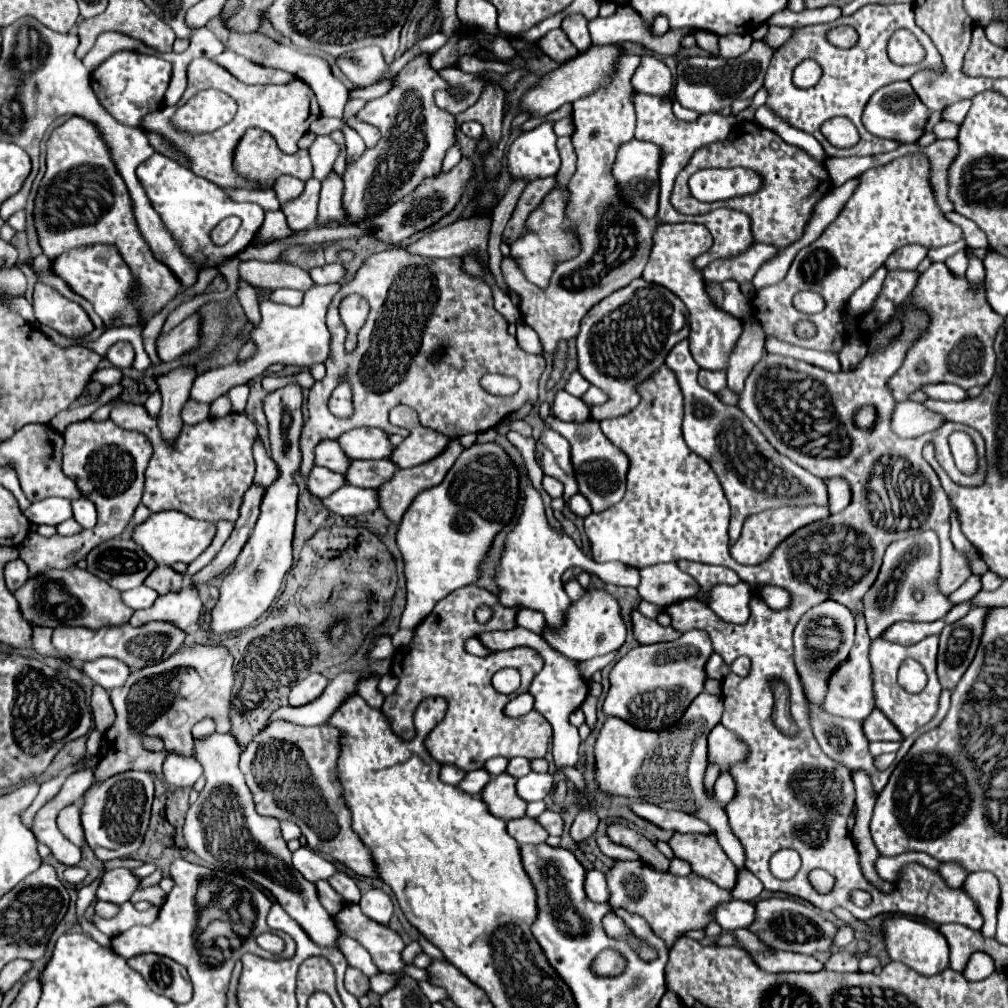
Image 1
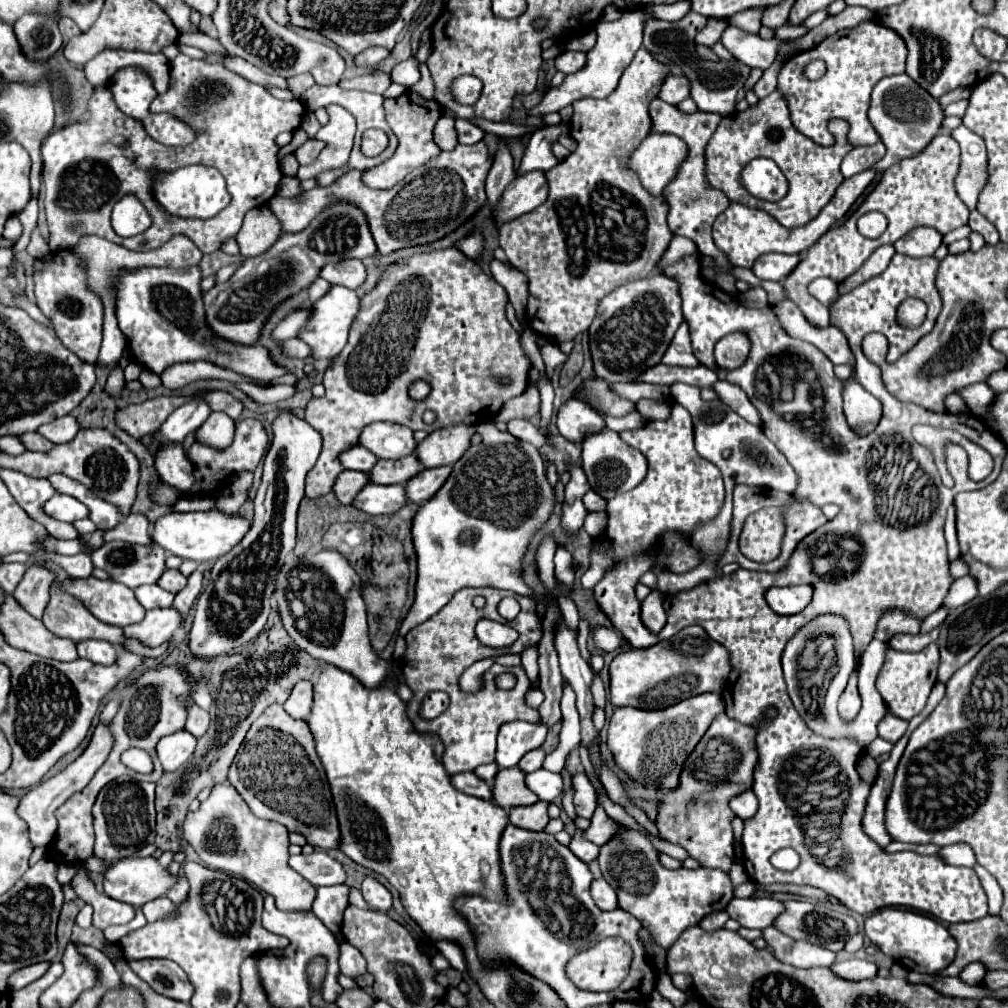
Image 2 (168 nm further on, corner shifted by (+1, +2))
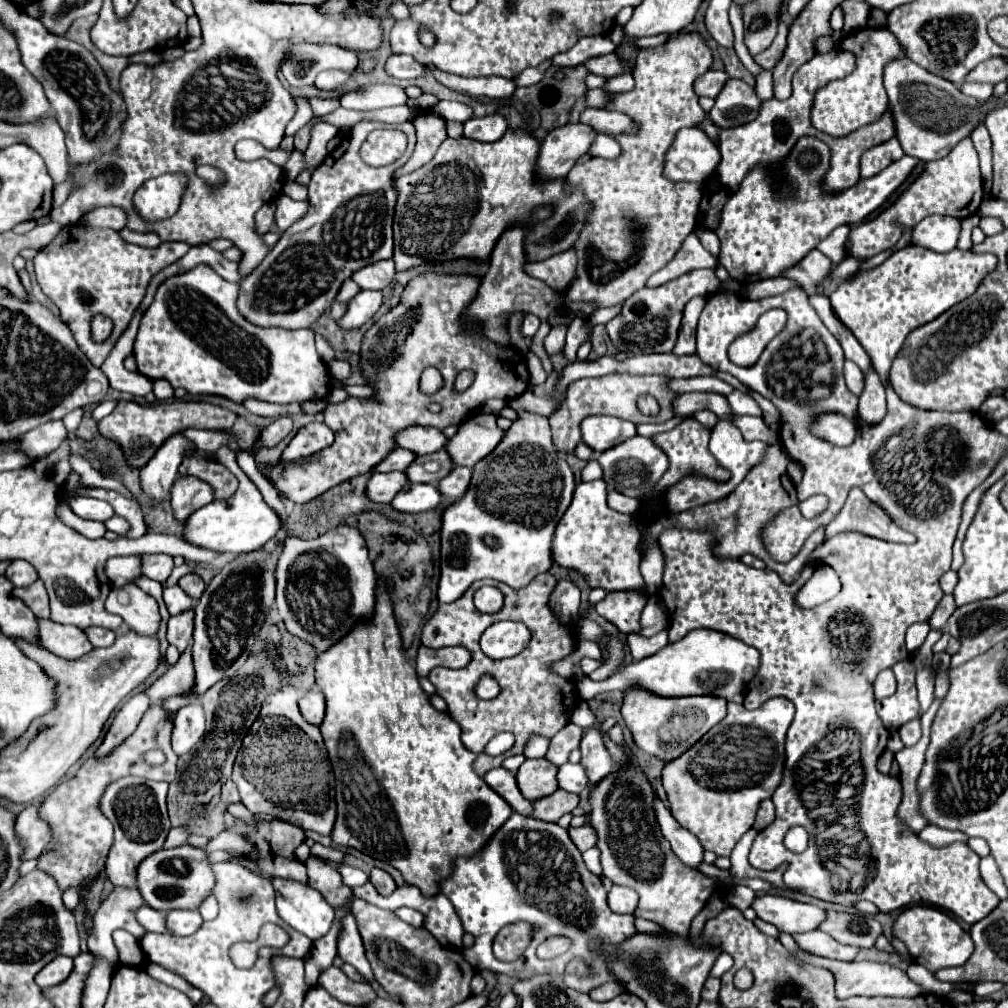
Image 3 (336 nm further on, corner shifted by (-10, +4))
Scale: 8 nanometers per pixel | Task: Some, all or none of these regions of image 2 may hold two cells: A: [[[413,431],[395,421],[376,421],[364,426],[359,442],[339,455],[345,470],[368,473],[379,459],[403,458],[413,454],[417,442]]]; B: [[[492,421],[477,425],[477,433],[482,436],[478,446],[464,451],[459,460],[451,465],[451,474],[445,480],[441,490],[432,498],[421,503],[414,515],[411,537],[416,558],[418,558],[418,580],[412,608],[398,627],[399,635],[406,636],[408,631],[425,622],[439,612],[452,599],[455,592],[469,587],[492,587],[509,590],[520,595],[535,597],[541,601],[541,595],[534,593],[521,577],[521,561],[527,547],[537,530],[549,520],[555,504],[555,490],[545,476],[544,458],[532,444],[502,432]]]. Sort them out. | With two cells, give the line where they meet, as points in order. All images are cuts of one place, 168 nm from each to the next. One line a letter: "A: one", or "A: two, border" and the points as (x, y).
A: two, border (357, 445), (360, 444), (379, 458)
B: one

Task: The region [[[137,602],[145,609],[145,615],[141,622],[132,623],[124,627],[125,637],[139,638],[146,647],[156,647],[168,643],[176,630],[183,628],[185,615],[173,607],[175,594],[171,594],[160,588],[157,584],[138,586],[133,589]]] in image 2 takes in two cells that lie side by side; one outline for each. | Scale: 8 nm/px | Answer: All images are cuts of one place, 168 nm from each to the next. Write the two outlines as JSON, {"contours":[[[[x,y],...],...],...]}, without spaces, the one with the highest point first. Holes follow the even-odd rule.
{"contours":[[[[157,584],[138,586],[133,589],[134,597],[145,611],[173,607],[175,594],[160,588]]],[[[174,607],[145,611],[141,622],[124,627],[125,637],[139,638],[146,647],[168,643],[176,630],[183,628],[185,615]]]]}

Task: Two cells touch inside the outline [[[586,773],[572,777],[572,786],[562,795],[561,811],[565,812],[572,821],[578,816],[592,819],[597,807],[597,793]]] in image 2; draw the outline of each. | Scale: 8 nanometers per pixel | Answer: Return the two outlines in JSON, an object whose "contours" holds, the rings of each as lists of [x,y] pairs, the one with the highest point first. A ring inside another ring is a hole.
{"contours":[[[[586,773],[576,774],[572,777],[572,785],[573,789],[575,789],[573,804],[577,816],[591,820],[597,807],[597,793],[588,779]]],[[[573,785],[570,786],[570,789],[567,792],[563,792],[562,795],[562,807],[561,811],[565,812],[572,821],[575,821],[578,818],[575,810],[575,806],[573,804],[573,798],[575,794],[575,789],[573,789]]]]}

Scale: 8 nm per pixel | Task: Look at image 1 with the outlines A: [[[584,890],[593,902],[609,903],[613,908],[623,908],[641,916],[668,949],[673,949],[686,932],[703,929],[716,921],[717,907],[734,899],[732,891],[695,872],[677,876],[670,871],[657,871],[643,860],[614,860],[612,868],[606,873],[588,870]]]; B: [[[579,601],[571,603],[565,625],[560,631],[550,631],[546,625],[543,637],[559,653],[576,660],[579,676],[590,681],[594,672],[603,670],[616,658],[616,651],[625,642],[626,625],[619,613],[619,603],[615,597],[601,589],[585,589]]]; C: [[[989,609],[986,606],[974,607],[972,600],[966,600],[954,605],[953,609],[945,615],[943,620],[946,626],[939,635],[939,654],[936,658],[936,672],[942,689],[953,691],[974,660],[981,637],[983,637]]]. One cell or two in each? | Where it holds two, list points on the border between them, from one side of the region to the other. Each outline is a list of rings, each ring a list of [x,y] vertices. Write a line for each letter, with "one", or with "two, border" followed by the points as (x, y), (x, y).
A: two, border (606, 873), (605, 880), (609, 893), (608, 902)
B: two, border (615, 652), (612, 651), (607, 654), (576, 661)
C: two, border (973, 606), (962, 617), (946, 624)

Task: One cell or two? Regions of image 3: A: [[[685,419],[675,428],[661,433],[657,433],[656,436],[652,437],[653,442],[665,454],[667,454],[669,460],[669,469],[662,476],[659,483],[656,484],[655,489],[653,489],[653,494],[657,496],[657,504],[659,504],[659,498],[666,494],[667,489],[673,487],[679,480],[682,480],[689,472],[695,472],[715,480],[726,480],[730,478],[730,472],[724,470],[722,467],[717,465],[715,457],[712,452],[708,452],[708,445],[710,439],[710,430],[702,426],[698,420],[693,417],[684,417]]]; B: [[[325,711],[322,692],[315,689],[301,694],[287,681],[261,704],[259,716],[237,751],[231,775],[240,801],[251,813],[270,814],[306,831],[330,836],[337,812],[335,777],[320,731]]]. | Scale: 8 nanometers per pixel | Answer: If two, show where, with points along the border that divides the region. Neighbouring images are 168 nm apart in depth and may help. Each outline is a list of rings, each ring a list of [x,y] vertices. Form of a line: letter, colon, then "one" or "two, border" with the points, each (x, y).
A: one
B: two, border (301, 694), (297, 700), (297, 707), (300, 713), (311, 724), (319, 727)

